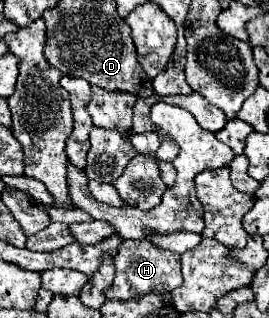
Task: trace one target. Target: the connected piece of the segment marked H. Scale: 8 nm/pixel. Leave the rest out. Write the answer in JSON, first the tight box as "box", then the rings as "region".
{"box":[105,241,183,299],"region":[[[123,241],[119,247],[119,253],[115,257],[115,281],[105,291],[107,299],[131,299],[141,297],[143,293],[163,293],[173,291],[183,283],[181,279],[181,261],[177,253],[165,251],[161,247],[153,247],[149,241]]]}

